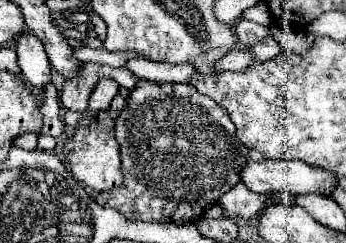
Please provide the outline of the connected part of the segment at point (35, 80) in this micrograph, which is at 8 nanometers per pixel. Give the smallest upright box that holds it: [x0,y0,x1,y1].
[16,34,52,88]

